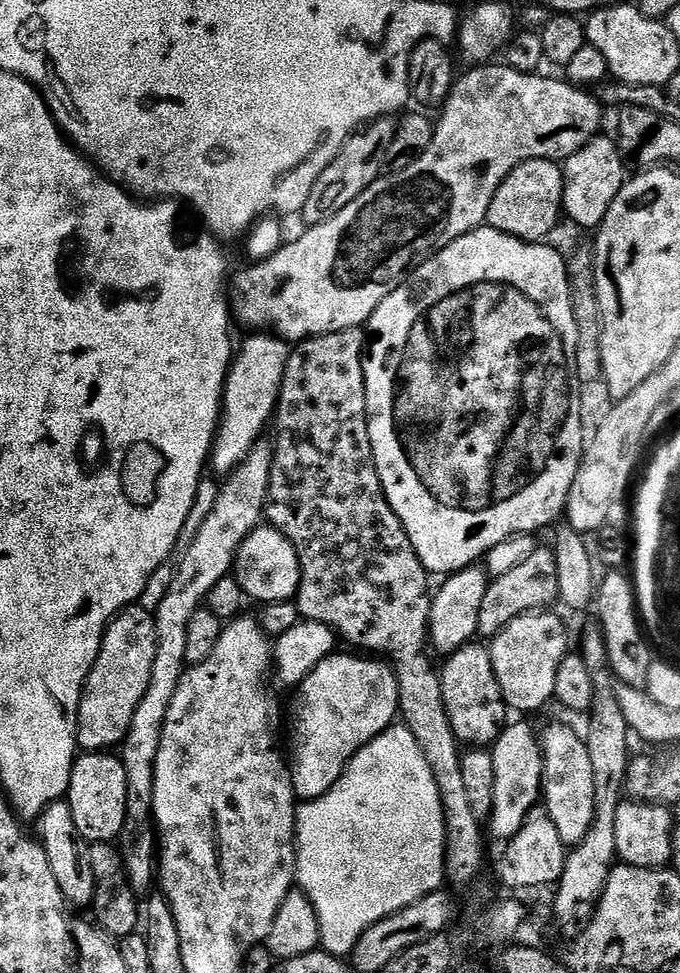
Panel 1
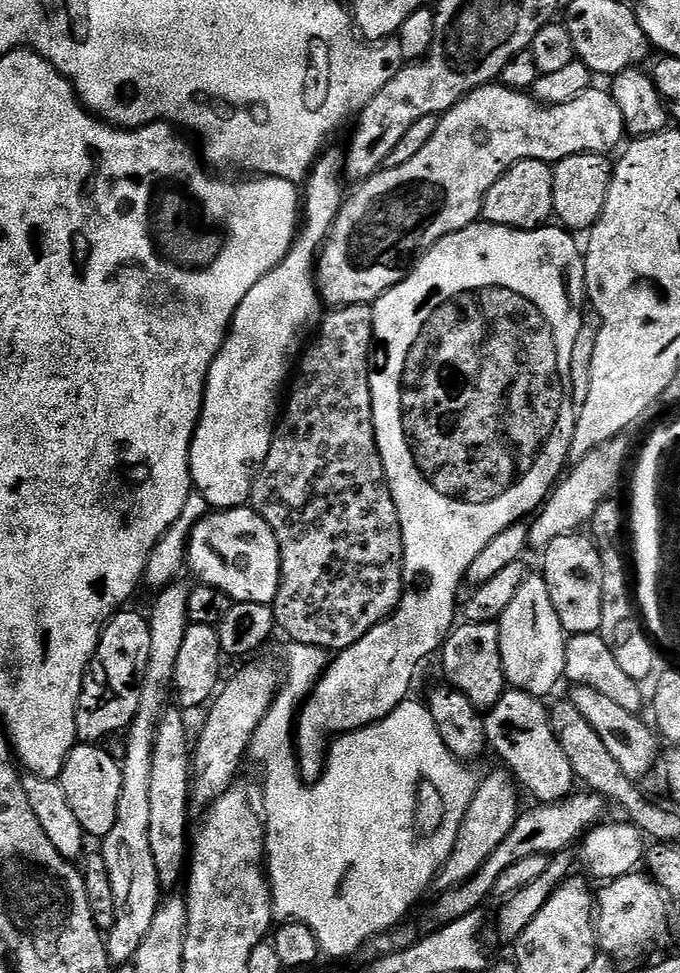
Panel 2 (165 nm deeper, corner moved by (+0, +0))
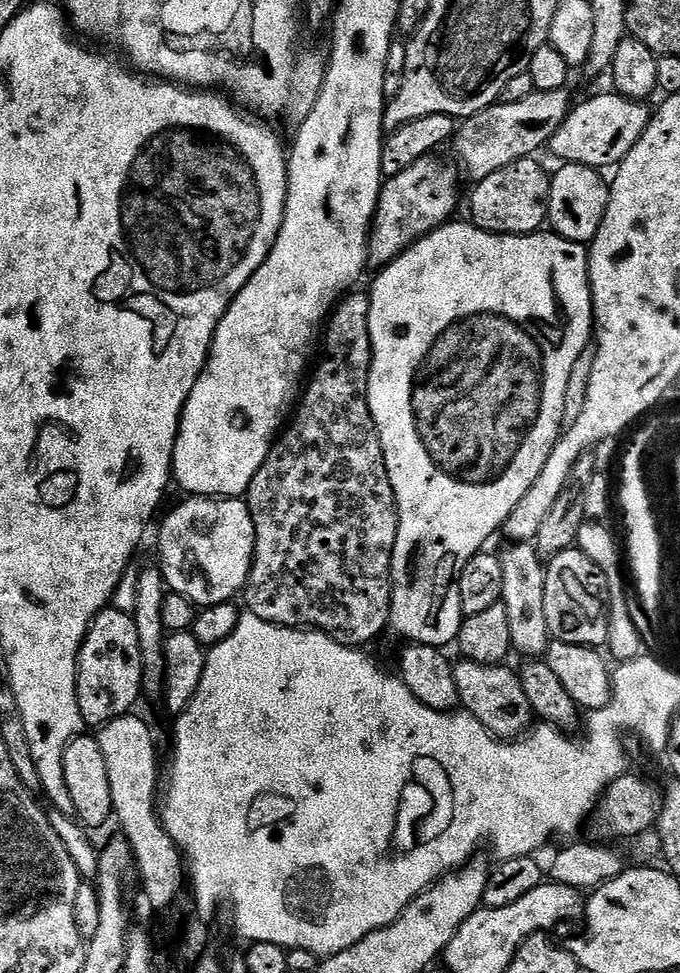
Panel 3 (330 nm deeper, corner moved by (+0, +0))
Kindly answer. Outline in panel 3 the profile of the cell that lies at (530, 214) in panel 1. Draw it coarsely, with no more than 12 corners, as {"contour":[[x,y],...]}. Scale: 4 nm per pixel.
{"contour":[[510,162],[479,181],[471,223],[499,236],[545,227],[549,169]]}

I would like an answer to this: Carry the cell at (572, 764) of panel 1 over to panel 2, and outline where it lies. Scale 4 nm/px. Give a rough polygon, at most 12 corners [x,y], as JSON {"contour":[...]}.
{"contour":[[505,691],[488,748],[519,787],[555,804],[573,791],[543,699]]}

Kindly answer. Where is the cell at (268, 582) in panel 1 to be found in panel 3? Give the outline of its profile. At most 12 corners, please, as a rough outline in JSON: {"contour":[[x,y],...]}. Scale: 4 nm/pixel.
{"contour":[[184,498],[160,528],[165,585],[194,605],[248,585],[240,498]]}

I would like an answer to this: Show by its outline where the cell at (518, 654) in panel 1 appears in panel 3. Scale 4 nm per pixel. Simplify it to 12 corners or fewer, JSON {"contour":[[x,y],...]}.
{"contour":[[528,542],[499,553],[513,649],[547,653],[545,561]]}

